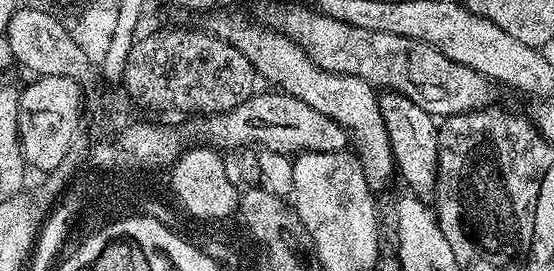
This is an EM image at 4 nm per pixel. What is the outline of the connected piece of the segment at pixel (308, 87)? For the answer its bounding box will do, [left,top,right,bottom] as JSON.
[209,17,396,191]

